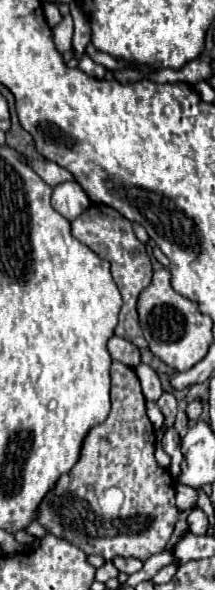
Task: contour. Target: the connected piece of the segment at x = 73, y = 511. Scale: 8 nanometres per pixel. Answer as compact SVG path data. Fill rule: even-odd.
M112 362L110 378L110 416L86 434L78 462L68 474L58 478L58 490L54 486L42 498L36 520L46 532L64 538L86 554L98 554L104 560L134 556L144 562L166 550L180 512L174 502L172 476L154 458L156 432L146 416L146 400L136 372L122 362ZM108 486L118 486L126 496L116 518L102 514L98 506L98 496Z

